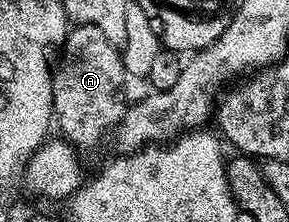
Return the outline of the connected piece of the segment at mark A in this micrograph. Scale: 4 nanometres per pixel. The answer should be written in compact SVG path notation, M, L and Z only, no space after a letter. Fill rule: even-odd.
M72 25L61 47L69 48L71 58L65 66L60 66L61 72L53 72L57 76L57 84L50 86L53 88L53 118L58 133L80 151L97 145L123 121L123 56L120 47L109 48L109 44L101 28Z

